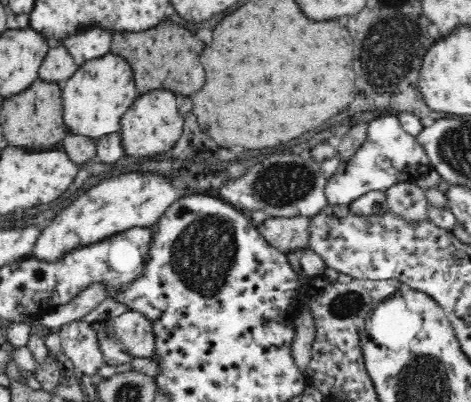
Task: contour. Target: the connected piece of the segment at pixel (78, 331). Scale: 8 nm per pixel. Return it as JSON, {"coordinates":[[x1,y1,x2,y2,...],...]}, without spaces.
{"coordinates":[[75,320,61,325,58,331,61,347,79,374,95,375,104,365,104,355,93,324]]}

